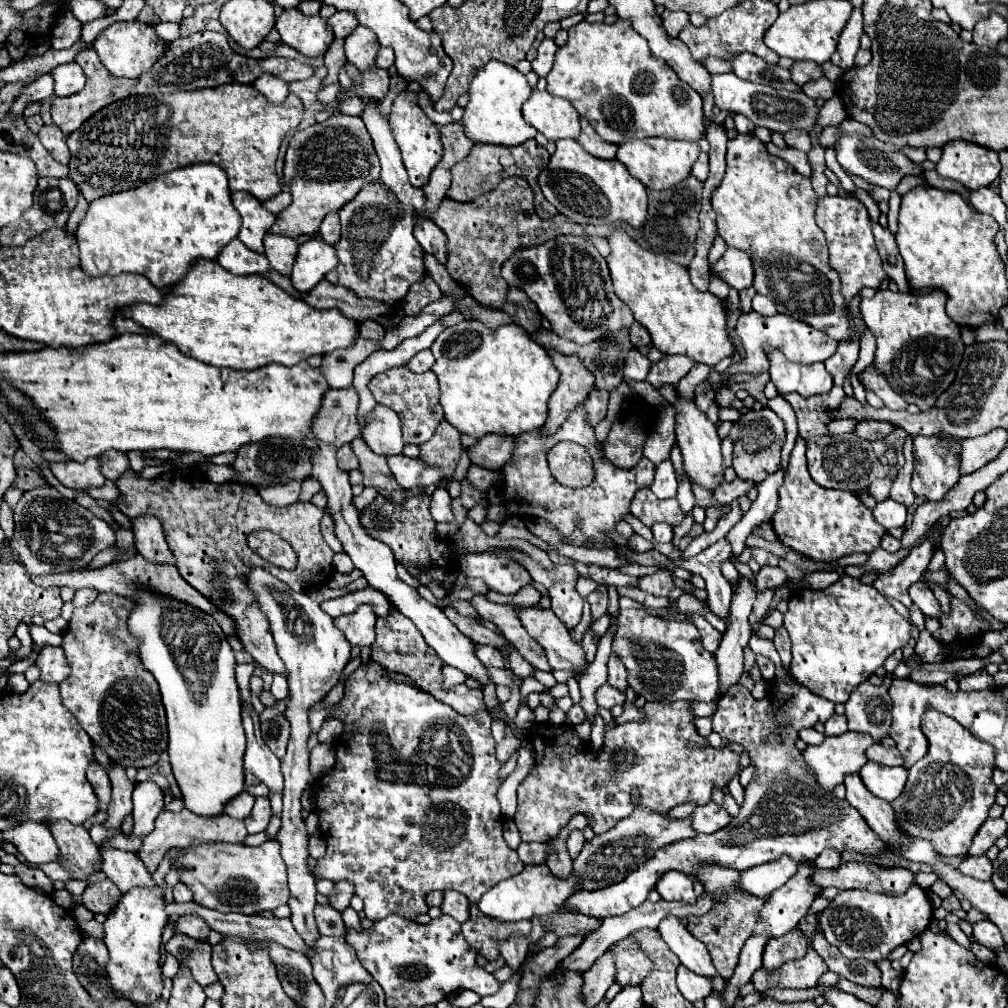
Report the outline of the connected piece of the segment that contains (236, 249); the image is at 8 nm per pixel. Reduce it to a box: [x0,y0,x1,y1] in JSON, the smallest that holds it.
[218,238,270,274]

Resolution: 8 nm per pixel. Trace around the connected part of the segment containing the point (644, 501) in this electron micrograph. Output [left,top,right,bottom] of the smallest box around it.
[630,488,684,528]

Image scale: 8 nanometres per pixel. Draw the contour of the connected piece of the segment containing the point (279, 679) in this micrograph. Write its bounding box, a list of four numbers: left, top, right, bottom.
[270,674,288,702]

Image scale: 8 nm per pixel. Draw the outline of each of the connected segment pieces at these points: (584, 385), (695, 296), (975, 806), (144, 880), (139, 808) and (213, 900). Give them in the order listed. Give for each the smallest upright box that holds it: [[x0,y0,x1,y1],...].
[[542,350,594,432],[606,230,734,366],[890,708,998,856],[102,848,156,894],[128,782,164,836],[174,840,288,914]]

